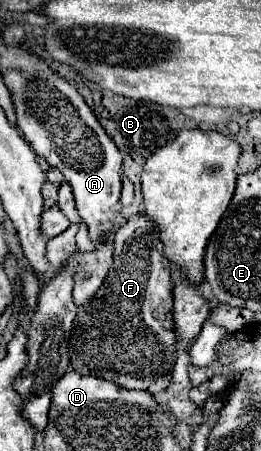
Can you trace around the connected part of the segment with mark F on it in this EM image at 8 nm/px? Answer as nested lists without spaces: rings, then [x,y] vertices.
[[[140,214],[114,232],[112,270],[86,308],[78,308],[70,336],[70,366],[78,374],[100,376],[128,390],[158,394],[170,384],[174,358],[170,262],[164,258],[154,222]]]

